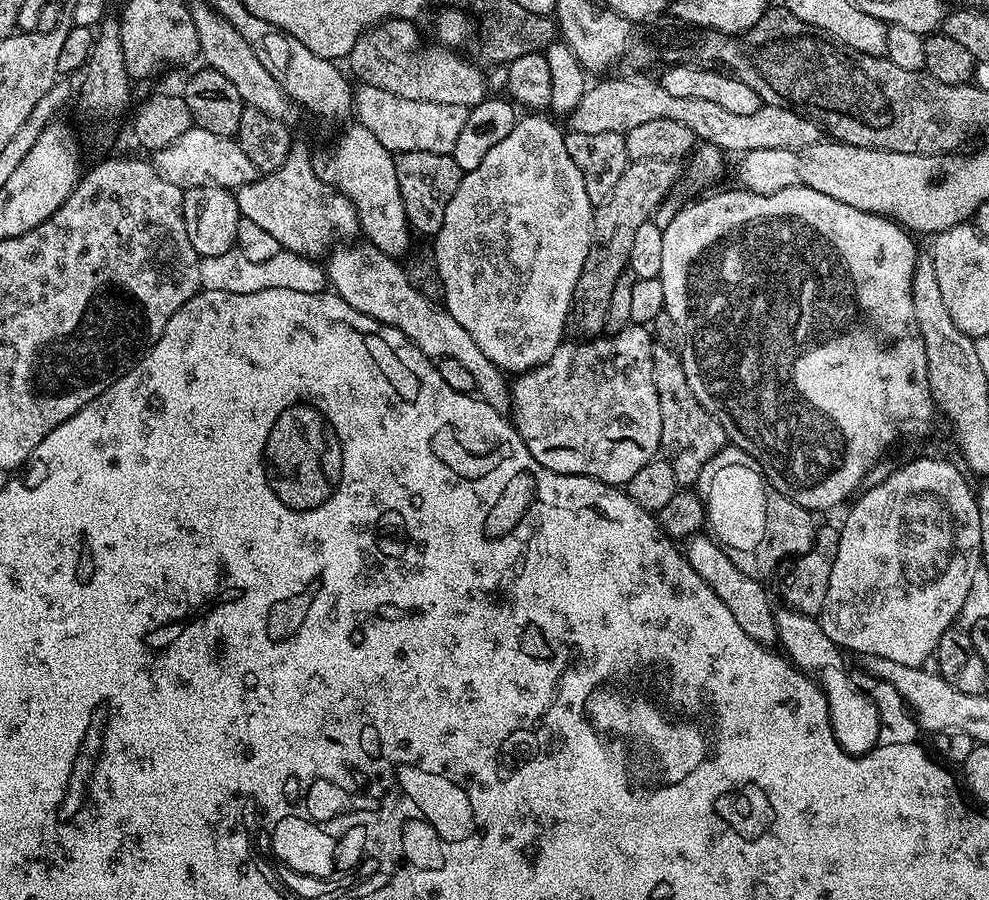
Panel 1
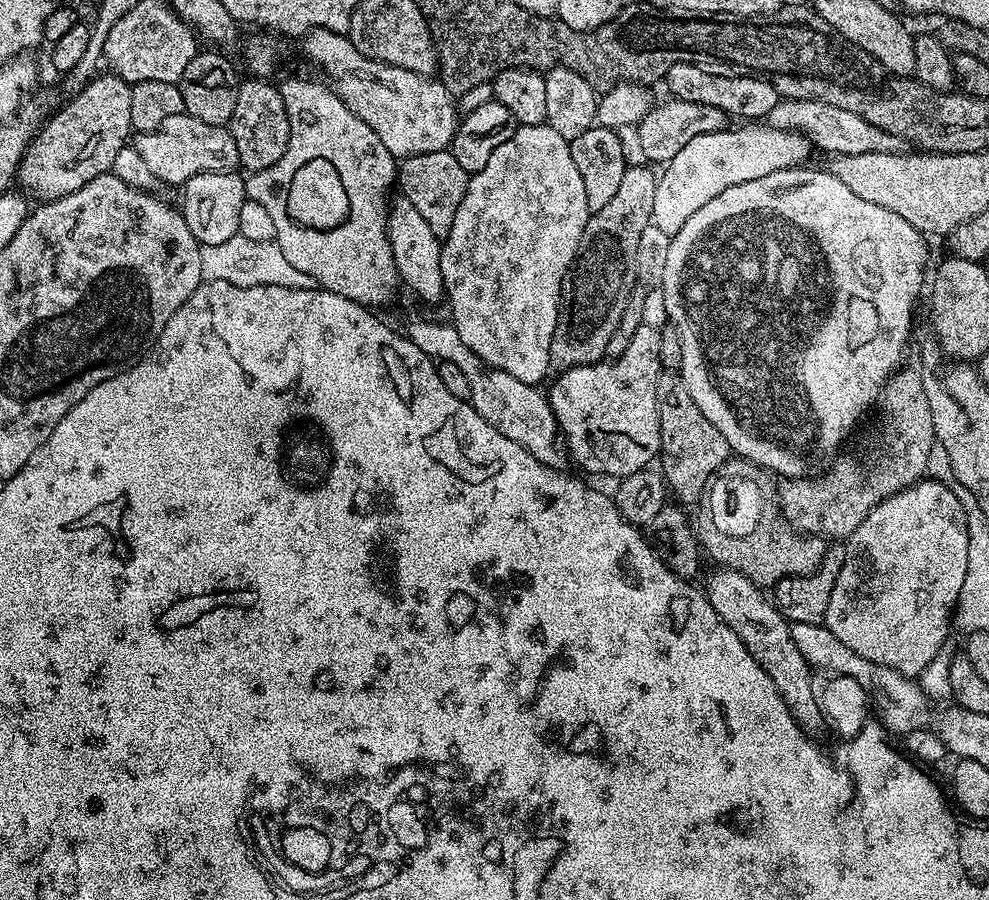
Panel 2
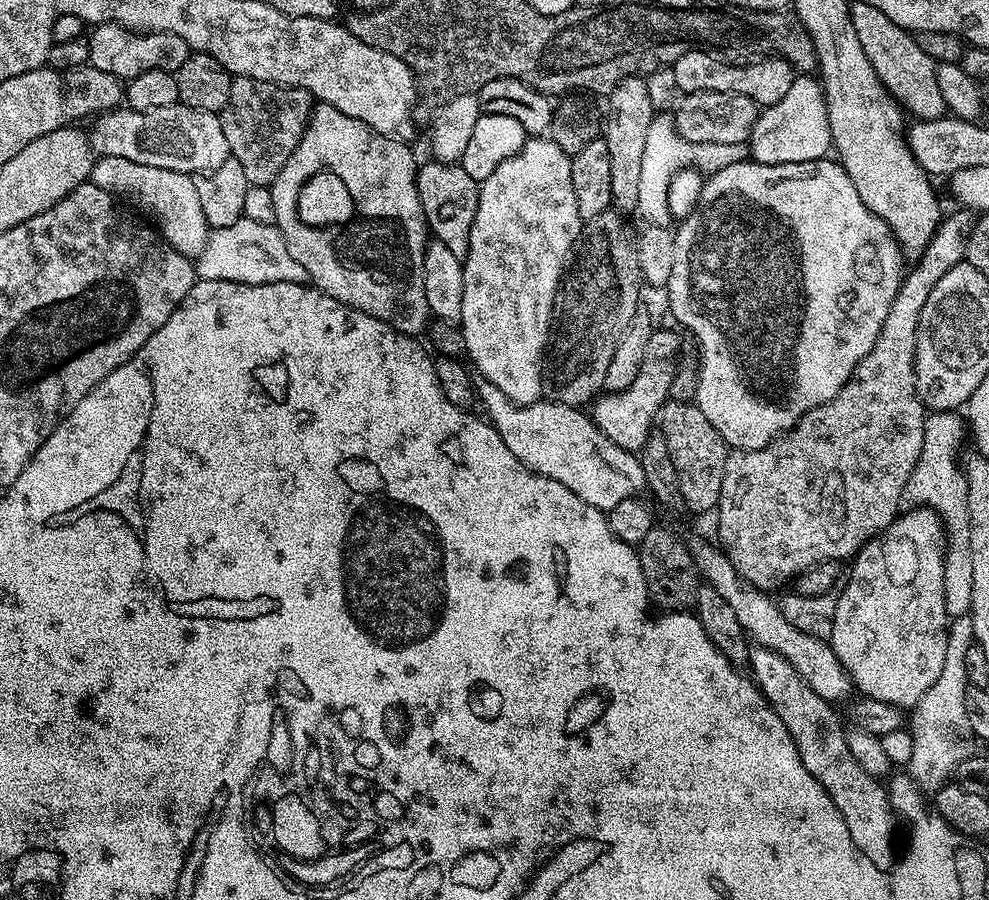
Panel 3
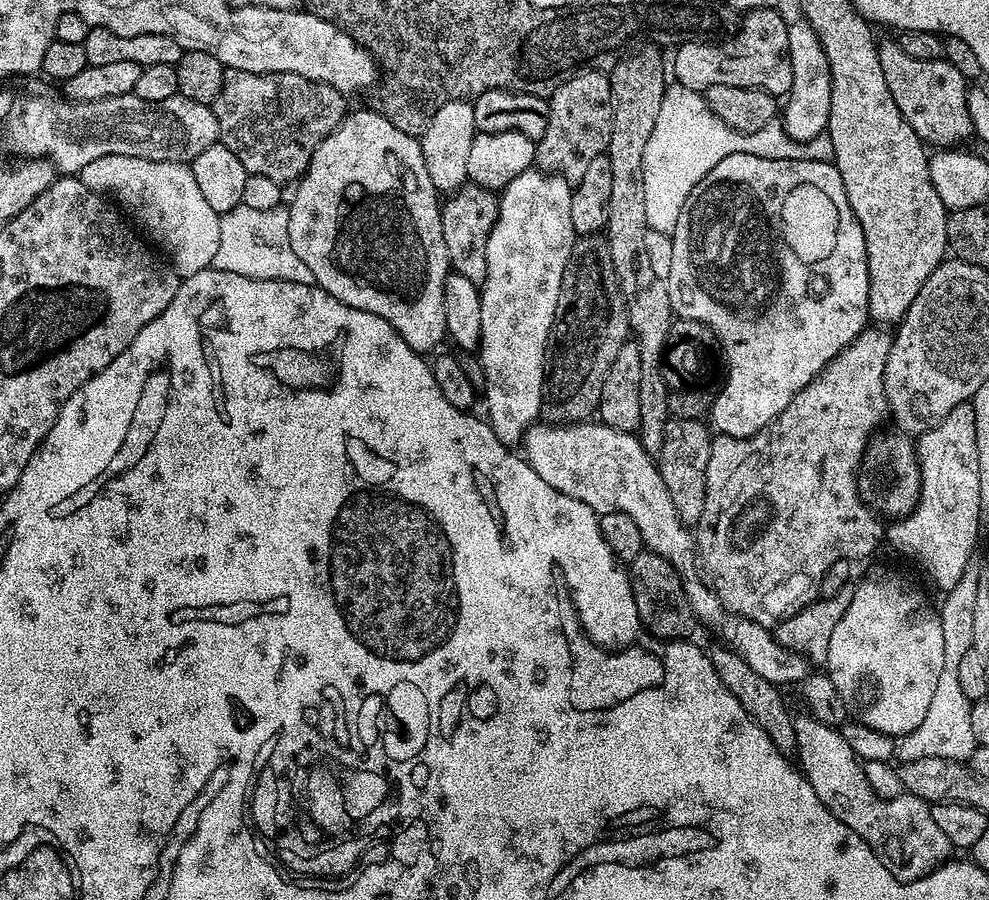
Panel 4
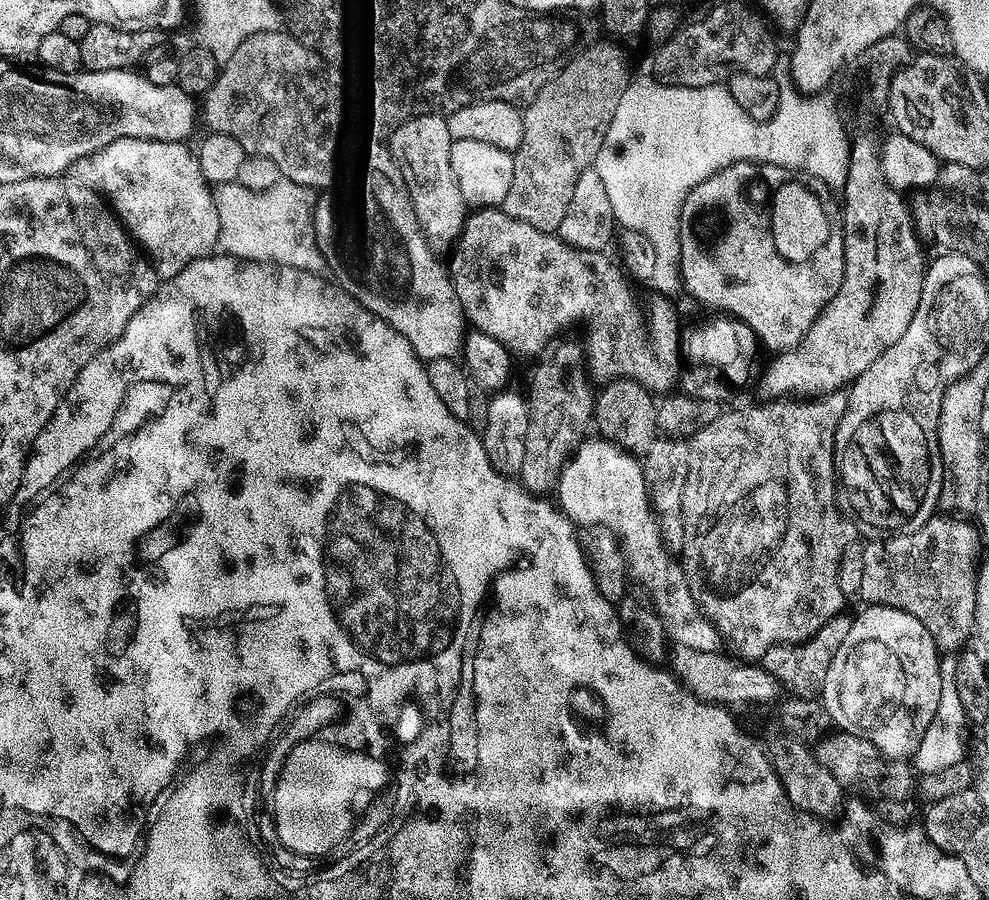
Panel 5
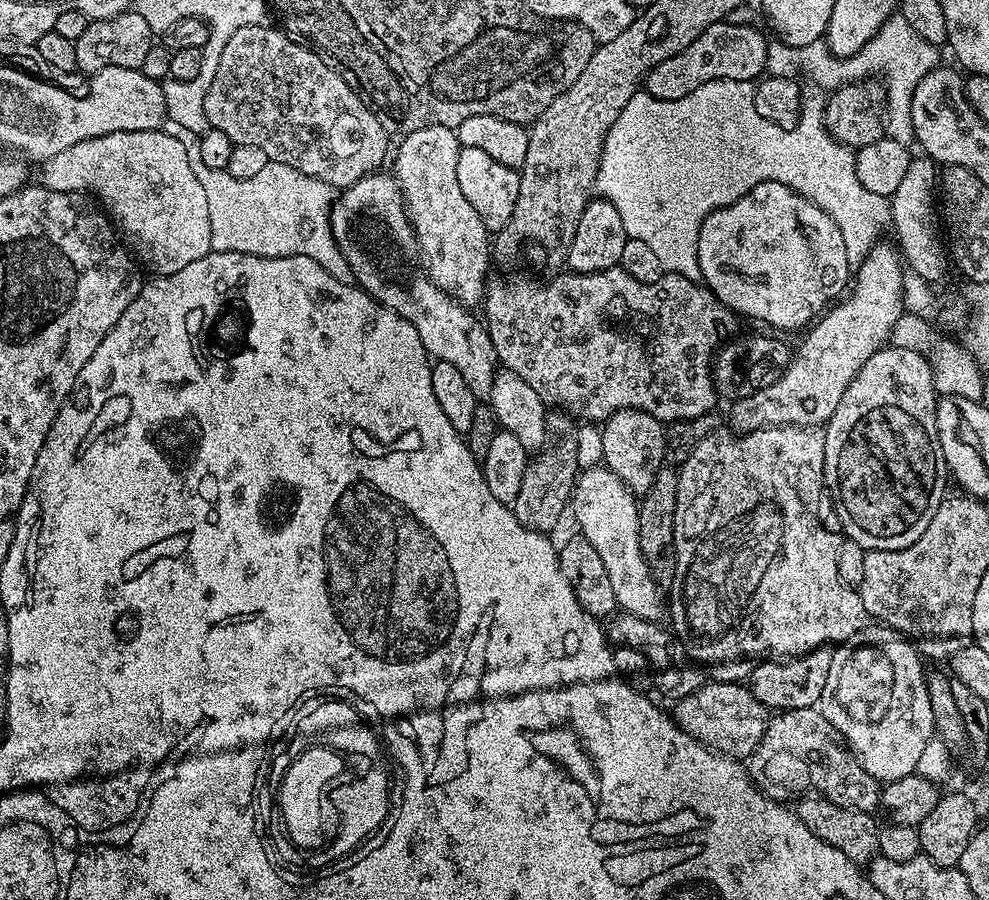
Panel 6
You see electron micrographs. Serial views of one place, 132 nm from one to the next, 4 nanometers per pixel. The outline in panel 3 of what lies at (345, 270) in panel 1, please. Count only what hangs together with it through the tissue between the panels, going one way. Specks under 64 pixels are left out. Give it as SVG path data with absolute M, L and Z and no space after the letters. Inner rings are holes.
M477 379L475 385L479 403L481 405L484 403L484 408L488 411L486 416L492 427L496 429L502 442L506 442L510 454L514 454L514 458L518 458L518 462L522 462L530 471L537 472L539 476L549 476L551 480L566 486L566 490L578 494L578 498L583 500L589 499L588 492L596 492L595 499L599 507L604 510L614 507L623 500L633 499L640 494L640 491L642 493L645 491L646 485L639 455L610 442L610 438L606 438L606 434L602 434L602 430L596 427L587 411L571 408L565 404L553 404L552 401L543 398L534 404L519 405L506 398L502 390L498 390L486 379Z

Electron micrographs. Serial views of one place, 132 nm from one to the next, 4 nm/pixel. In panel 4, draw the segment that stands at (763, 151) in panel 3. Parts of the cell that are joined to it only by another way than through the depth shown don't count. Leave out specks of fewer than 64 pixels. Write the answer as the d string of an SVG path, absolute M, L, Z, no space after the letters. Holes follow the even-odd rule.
M797 19L797 24L789 23L788 37L790 38L792 85L782 104L782 127L790 139L807 142L825 135L828 126L832 93L830 66L814 30L804 19Z

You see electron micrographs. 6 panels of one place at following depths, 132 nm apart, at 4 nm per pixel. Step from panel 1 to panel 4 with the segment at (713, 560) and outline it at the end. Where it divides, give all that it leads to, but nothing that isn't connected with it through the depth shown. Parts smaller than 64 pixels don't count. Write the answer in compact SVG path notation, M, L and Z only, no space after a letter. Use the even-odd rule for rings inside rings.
M811 714L797 715L793 719L796 735L795 755L800 756L798 767L814 786L814 794L886 866L894 878L905 882L917 880L939 868L953 855L952 843L942 834L934 823L932 805L917 796L902 795L898 798L883 800L870 790L870 782L864 773L864 766L850 750L843 731L833 725L823 724Z

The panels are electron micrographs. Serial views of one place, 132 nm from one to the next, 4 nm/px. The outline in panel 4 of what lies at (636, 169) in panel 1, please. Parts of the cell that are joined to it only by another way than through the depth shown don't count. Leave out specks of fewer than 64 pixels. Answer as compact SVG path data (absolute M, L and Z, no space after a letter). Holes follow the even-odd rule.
M603 235L581 236L572 248L562 274L562 290L558 290L558 310L554 310L552 331L548 334L548 355L544 374L544 405L540 415L554 425L578 424L597 415L602 398L602 382L606 370L614 363L618 350L630 338L628 315L618 286L618 278L611 261L608 241Z

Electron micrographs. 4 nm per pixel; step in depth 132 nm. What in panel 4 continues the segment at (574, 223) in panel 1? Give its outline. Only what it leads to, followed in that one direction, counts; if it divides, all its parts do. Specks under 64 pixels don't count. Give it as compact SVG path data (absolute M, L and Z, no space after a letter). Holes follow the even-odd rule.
M529 170L518 174L518 178L511 180L499 193L496 221L490 230L488 241L484 247L486 270L484 271L484 279L479 285L480 306L482 308L482 330L480 331L480 346L478 349L482 370L485 371L485 390L482 396L483 399L488 399L488 413L486 413L488 423L491 424L497 438L499 438L503 444L509 446L519 445L521 441L523 441L529 428L541 419L540 408L544 405L544 374L546 371L546 357L548 355L548 334L552 331L554 310L558 310L558 290L562 290L564 267L578 239L576 231L574 230L574 222L570 222L571 201L572 188L568 181L563 180L562 177L539 170Z

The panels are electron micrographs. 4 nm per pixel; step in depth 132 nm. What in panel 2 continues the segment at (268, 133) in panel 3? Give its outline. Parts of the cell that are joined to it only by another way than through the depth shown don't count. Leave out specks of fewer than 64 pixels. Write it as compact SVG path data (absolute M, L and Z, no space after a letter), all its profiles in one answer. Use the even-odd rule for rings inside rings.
M264 78L245 79L238 90L238 106L234 106L230 121L230 131L240 155L239 167L248 174L274 166L274 162L278 162L278 158L286 154L286 142L290 142L290 118L286 118L286 102L282 102L279 87L275 83L268 83L272 82Z

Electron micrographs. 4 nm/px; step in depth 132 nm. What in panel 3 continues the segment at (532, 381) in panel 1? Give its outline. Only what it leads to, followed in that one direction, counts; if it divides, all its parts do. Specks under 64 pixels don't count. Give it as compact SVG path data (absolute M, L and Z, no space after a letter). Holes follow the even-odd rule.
M657 327L650 334L650 342L646 342L646 354L642 358L642 366L634 382L630 382L630 386L626 386L626 390L621 392L608 392L596 397L591 405L590 415L596 427L602 430L602 434L610 438L610 442L634 453L639 453L644 447L646 438L657 423L660 408L665 400L669 399L671 379L676 372L674 361L679 351L680 332Z

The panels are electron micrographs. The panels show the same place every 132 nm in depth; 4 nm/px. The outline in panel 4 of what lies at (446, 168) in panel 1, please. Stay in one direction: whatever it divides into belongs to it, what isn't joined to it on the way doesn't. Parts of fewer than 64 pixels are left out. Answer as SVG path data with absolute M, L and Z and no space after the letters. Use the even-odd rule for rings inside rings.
M471 182L461 184L440 205L442 238L446 238L448 263L455 271L461 272L466 278L477 282L484 279L486 270L484 247L496 221L497 207L498 196L493 189L483 188Z

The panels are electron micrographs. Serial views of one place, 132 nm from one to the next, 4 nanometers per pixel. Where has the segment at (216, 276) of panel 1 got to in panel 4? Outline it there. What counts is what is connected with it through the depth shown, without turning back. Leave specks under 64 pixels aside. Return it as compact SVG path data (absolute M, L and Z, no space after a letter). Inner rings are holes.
M241 204L223 213L220 217L218 250L214 253L212 267L230 274L242 274L246 278L316 284L306 262L302 262L302 258L294 254L294 246L290 246L288 209L284 206L274 210L250 210L250 206Z

